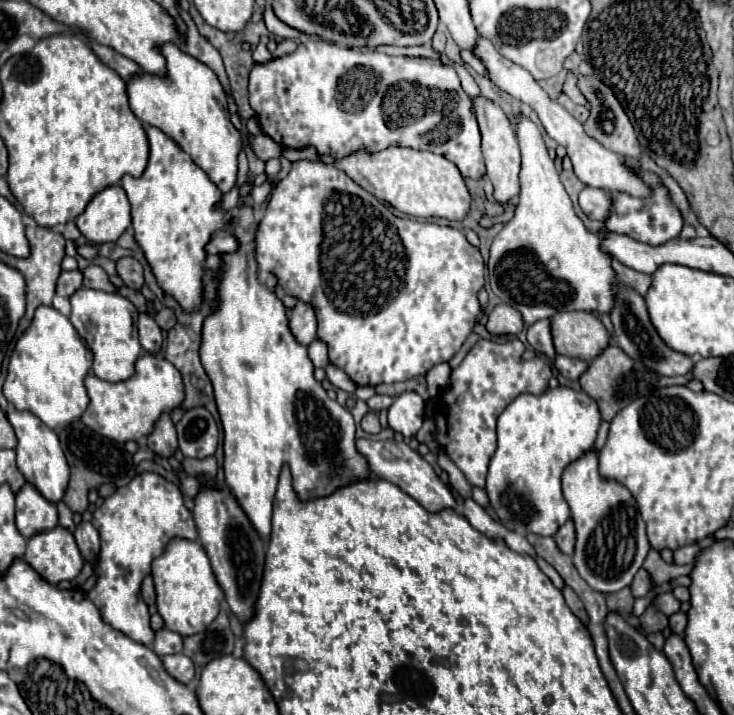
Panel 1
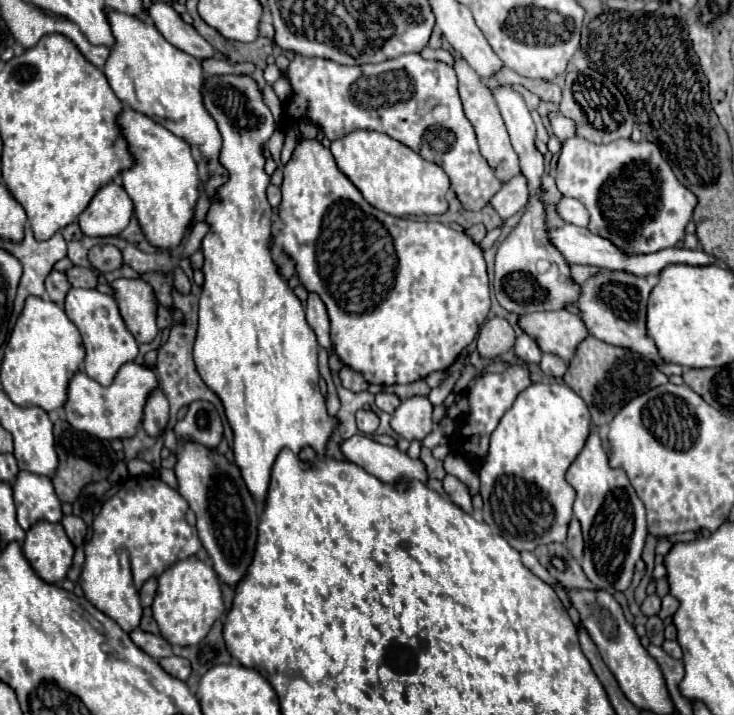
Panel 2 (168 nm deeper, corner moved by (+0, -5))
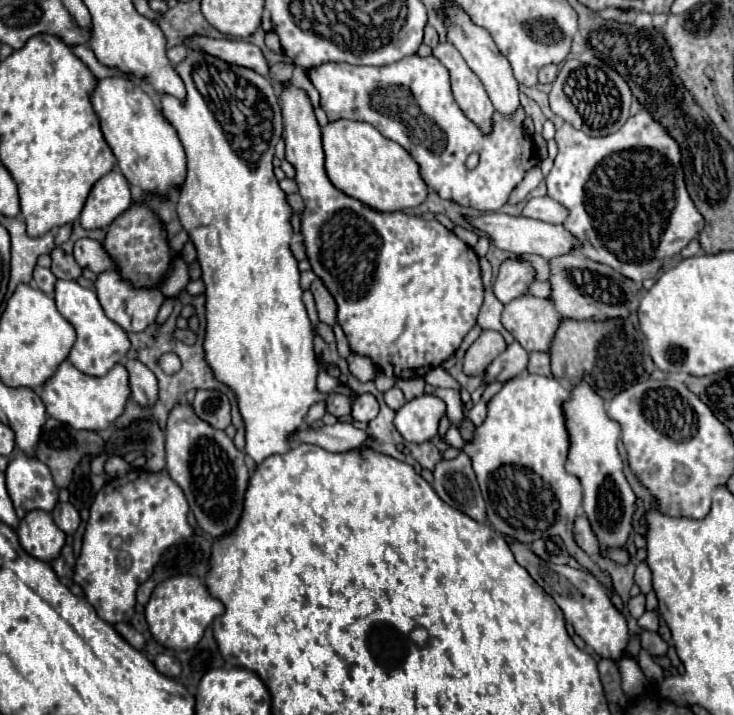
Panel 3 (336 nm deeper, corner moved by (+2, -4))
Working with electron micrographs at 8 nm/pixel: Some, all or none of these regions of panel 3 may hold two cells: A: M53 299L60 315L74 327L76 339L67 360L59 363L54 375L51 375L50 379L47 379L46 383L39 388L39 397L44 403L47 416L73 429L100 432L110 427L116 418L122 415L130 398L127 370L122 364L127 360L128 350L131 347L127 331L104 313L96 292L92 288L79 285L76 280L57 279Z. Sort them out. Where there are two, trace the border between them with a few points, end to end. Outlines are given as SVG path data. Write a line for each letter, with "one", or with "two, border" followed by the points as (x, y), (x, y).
A: two, border (67, 360), (86, 374), (96, 376), (104, 374), (114, 364), (121, 363)

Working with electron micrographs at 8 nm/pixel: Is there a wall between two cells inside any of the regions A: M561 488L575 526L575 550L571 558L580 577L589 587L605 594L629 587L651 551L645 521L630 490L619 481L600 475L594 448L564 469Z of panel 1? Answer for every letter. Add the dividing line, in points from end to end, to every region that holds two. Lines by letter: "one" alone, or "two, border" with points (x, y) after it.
A: one

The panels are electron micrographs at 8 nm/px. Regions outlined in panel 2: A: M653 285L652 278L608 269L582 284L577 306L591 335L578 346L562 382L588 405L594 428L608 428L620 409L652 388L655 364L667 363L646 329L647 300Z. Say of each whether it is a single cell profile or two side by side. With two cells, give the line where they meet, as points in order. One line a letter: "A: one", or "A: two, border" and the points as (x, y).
A: two, border (590, 335), (604, 342), (625, 347), (655, 363)

